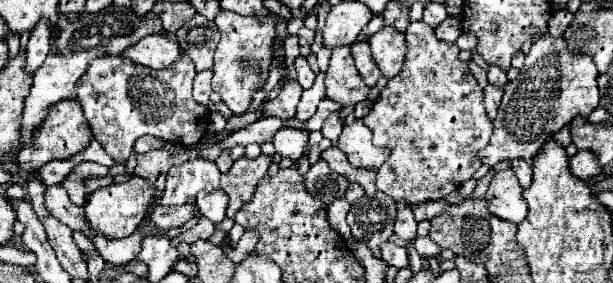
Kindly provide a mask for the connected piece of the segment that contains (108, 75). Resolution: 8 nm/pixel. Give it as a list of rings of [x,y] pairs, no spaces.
[[[101,55],[91,61],[89,69],[79,79],[77,101],[85,111],[93,137],[115,163],[125,163],[141,135],[153,135],[185,147],[197,145],[207,135],[207,109],[191,97],[195,73],[193,61],[187,55],[181,55],[175,65],[163,71],[147,69],[123,55]]]

